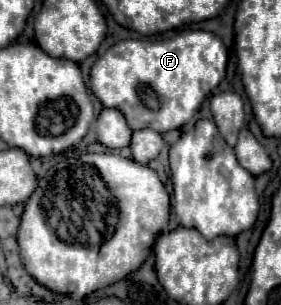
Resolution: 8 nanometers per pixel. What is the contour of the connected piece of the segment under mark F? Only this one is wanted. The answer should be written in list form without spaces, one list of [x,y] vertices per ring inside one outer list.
[[[186,29],[172,39],[126,39],[112,45],[90,71],[90,89],[104,107],[122,111],[130,127],[152,127],[158,133],[180,129],[226,75],[227,50],[220,37]]]

